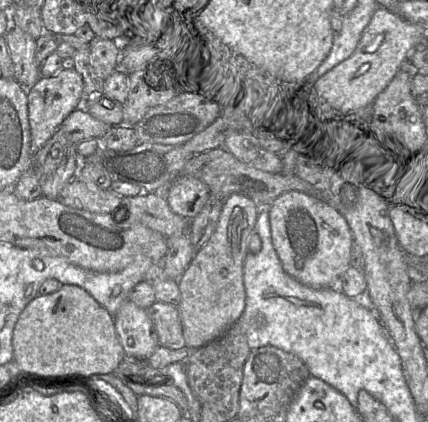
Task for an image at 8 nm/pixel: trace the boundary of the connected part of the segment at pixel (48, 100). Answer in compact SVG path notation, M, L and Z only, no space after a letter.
M61 69L51 77L40 77L28 93L28 119L30 125L30 150L35 155L55 134L64 119L82 104L83 79L73 69Z

